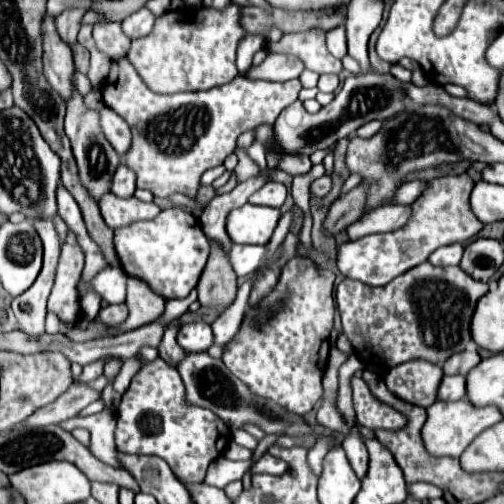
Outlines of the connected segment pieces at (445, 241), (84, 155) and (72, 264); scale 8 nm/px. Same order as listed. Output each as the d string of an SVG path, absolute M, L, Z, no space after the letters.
M467 173L445 175L427 181L425 191L417 197L417 201L411 203L411 219L401 229L365 235L357 241L347 241L339 245L337 269L349 279L363 281L371 287L381 287L393 281L397 275L427 261L427 257L435 249L473 239L483 227L483 223L471 213L469 207L469 195L473 191L473 185L475 183Z
M73 89L73 95L67 101L67 115L65 115L65 133L71 139L71 147L73 147L73 155L77 159L79 165L79 179L83 181L83 185L89 189L89 193L99 201L99 197L103 193L109 191L111 187L111 177L119 165L119 155L115 153L115 149L111 147L111 143L105 139L103 129L99 125L99 111L89 109L83 101L83 95Z
M65 243L61 248L59 255L59 265L57 265L57 275L55 275L55 285L53 291L49 295L49 311L53 315L57 315L61 321L65 323L77 323L81 317L81 303L79 303L79 279L81 279L81 271L83 271L85 264L85 255L78 245L71 245Z

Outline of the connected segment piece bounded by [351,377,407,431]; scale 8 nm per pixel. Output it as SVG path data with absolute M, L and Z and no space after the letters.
M351 377L351 391L353 391L353 409L356 421L369 429L401 429L405 427L405 417L399 415L395 409L383 405L379 399L371 395L365 381L361 377Z

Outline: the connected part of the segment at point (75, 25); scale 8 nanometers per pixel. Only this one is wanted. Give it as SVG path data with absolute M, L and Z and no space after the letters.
M67 9L61 15L57 15L57 31L67 45L77 43L77 33L79 33L83 15L85 15L83 9Z

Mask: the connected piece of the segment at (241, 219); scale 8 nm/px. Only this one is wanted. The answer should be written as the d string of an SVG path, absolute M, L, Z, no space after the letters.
M247 203L227 217L227 235L239 245L267 245L279 217L279 209Z

